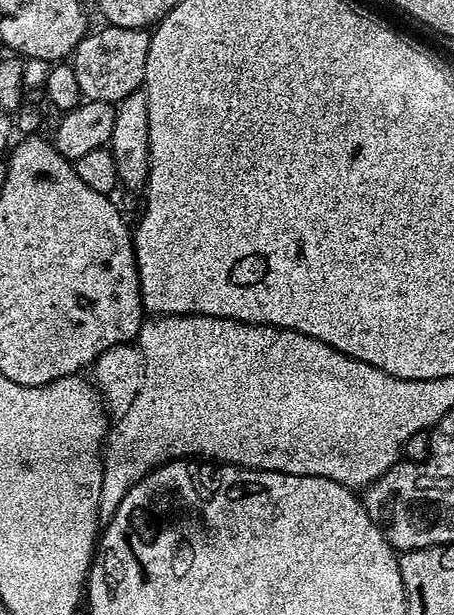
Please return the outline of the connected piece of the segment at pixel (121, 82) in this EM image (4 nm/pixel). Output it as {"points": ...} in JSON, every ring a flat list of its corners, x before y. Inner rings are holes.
{"points":[[103,25,100,31,94,31,84,35,83,40,75,46,73,66,77,73,77,85,81,85,84,100,120,103,129,97,129,93,142,88,151,31,142,27,125,29,110,25]]}

